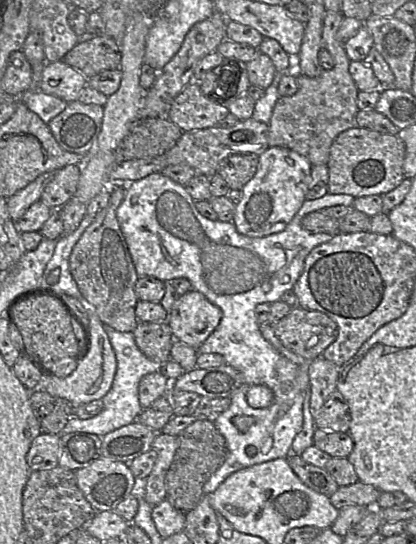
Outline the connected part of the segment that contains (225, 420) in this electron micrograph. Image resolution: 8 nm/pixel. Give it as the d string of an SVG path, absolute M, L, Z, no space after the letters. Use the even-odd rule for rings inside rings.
M296 378L290 382L286 390L287 404L282 406L274 395L273 402L266 408L256 409L249 406L246 399L246 387L238 389L230 397L231 404L228 409L220 413L214 420L214 425L224 436L229 454L224 464L210 477L203 487L204 495L215 491L231 474L244 468L261 464L278 458L286 458L291 454L291 445L295 436L303 426L303 403L305 391L303 391ZM235 416L247 416L253 419L246 431L240 431L232 422Z

